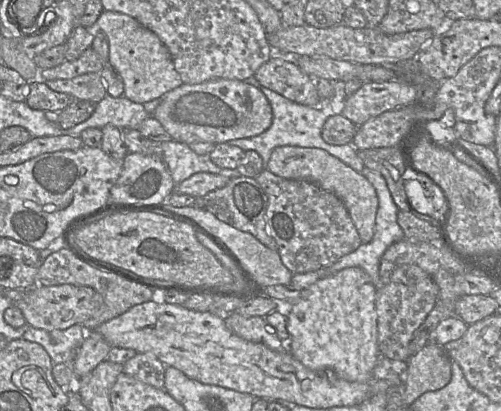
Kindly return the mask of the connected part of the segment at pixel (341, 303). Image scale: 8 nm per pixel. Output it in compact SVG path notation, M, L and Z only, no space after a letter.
M360 267L342 269L302 290L296 303L283 307L289 312L287 318L288 351L312 371L331 370L347 382L368 381L381 359L378 347L376 294L377 287Z

